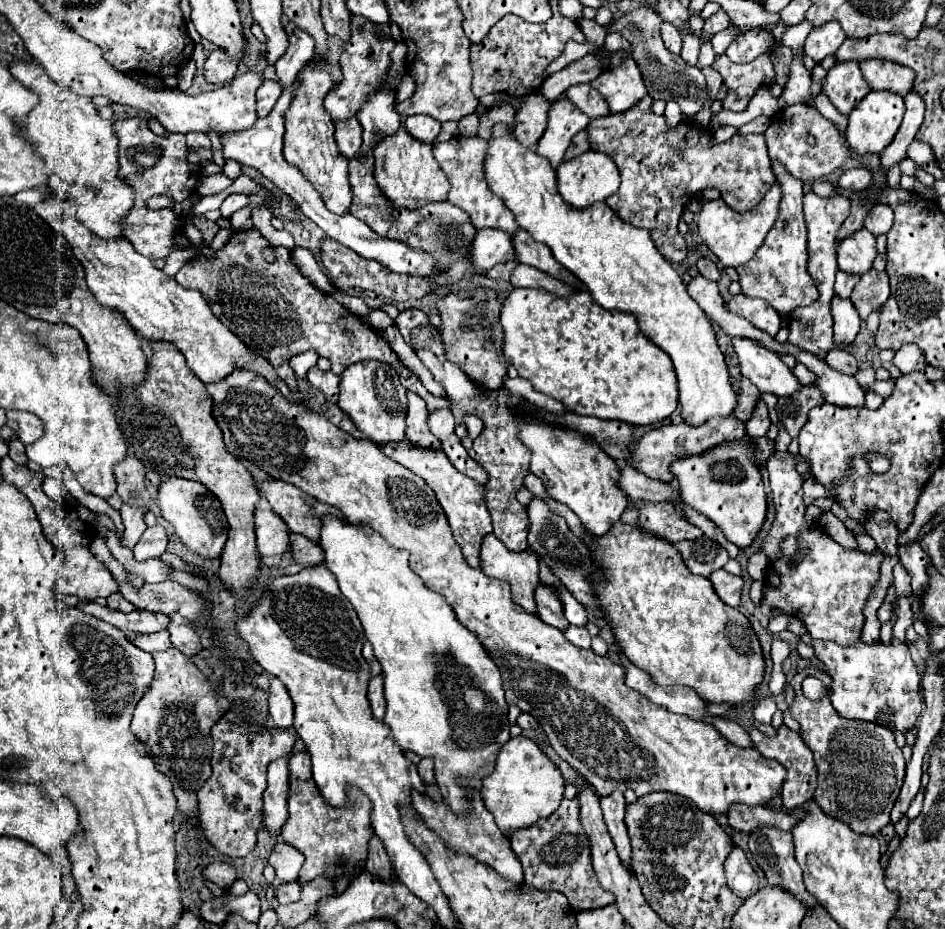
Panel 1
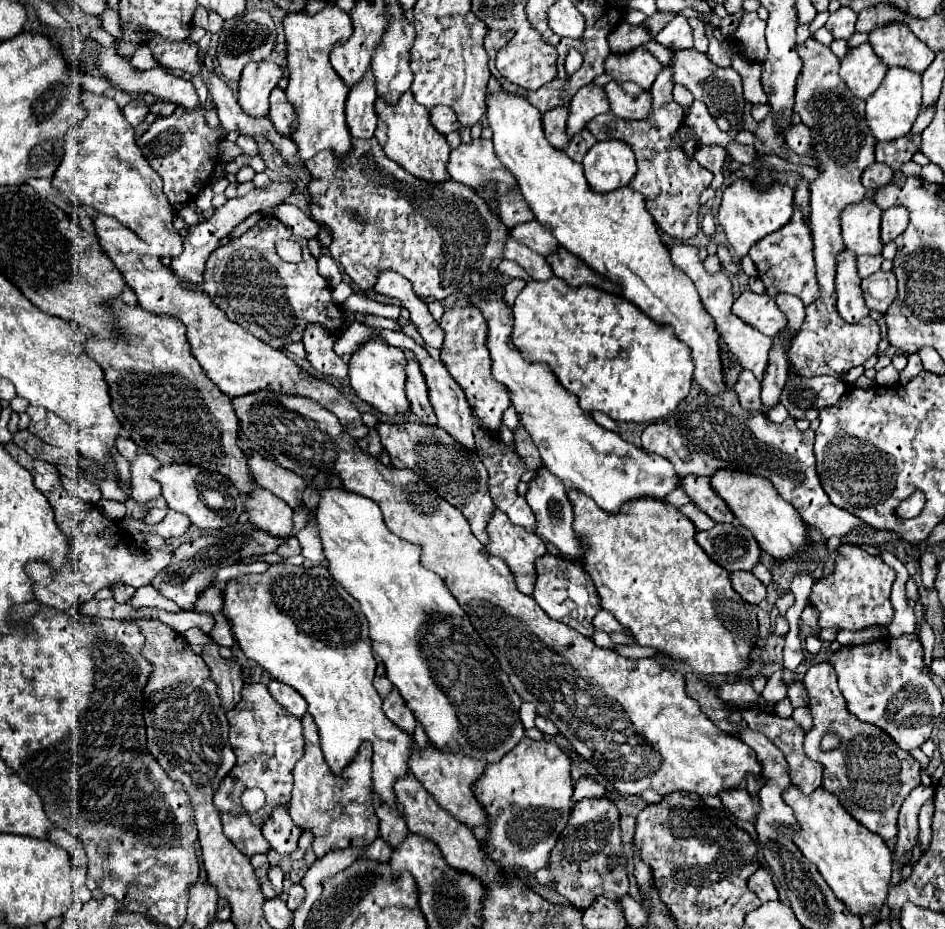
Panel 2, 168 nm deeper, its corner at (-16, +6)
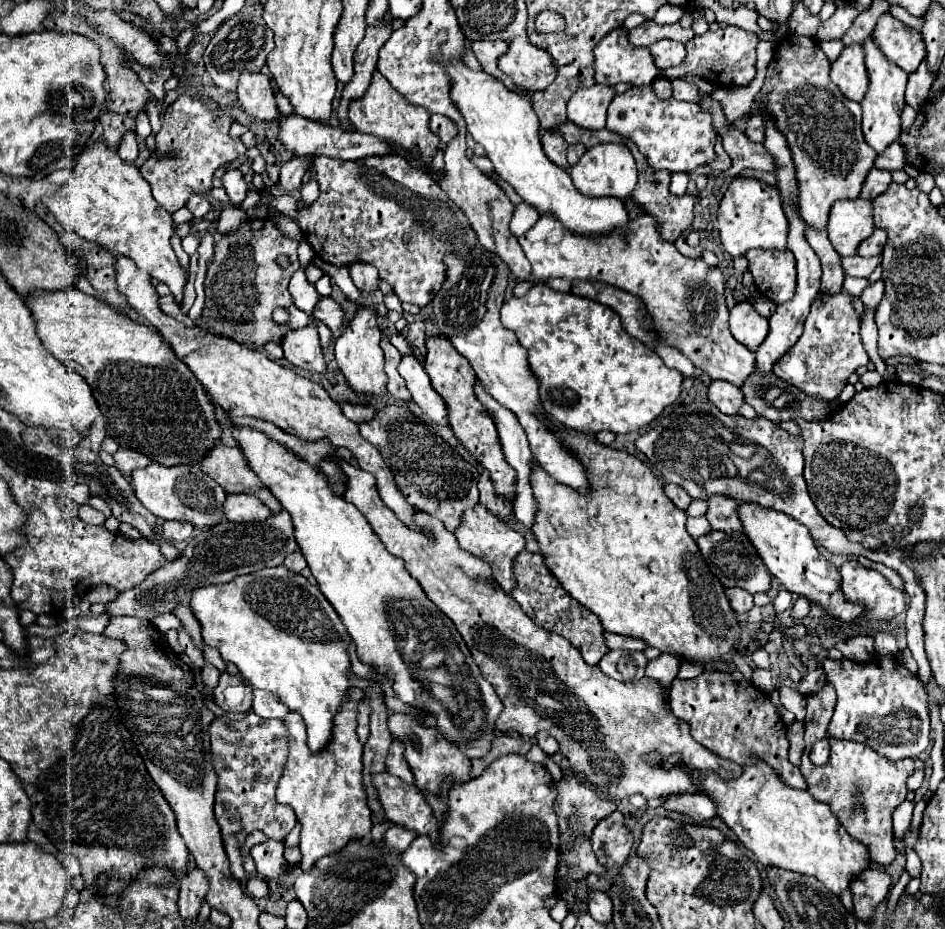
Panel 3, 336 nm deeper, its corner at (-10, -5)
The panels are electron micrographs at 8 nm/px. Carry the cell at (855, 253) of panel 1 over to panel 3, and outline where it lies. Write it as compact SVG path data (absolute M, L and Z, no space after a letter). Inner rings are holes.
M860 197L836 201L830 207L826 229L832 247L840 255L856 255L858 243L862 243L862 239L870 237L874 231L872 201L862 201Z

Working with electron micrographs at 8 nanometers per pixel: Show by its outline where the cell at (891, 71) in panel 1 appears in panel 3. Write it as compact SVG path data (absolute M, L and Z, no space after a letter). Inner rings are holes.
M884 13L878 19L874 29L874 41L878 43L882 53L906 73L916 71L920 61L926 57L920 31L894 19L890 13Z

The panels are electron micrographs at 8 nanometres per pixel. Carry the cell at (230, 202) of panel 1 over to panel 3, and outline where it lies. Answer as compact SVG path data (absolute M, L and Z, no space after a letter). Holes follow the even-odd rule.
M230 169L230 171L226 171L224 177L222 177L222 187L226 189L226 193L228 193L228 197L232 199L232 203L240 205L240 203L244 201L248 185L246 185L244 175L242 175L240 169Z

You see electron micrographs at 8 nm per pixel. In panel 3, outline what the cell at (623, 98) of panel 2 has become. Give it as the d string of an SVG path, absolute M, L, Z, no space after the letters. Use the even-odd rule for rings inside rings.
M652 85L632 87L624 95L616 95L608 109L606 129L624 139L630 139L654 169L690 173L702 163L716 159L714 143L718 133L712 125L710 113L704 111L698 103L686 103L674 97L658 99Z

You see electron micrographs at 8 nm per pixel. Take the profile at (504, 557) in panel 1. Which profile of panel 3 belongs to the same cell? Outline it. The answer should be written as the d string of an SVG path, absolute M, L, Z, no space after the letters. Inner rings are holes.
M478 503L476 507L464 511L462 523L456 527L454 535L456 535L456 539L464 551L476 555L478 559L486 561L492 567L492 575L494 575L494 579L502 591L510 593L514 589L512 561L514 561L514 555L518 555L518 551L522 551L526 547L526 541L518 531L510 529L506 523L502 523L496 515L492 515L486 507L482 507Z

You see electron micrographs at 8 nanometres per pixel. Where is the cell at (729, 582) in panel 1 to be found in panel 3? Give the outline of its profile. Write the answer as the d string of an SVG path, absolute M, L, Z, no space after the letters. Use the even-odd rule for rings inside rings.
M734 587L734 589L724 589L724 593L726 593L728 601L730 601L730 607L736 613L746 613L746 611L750 611L754 607L752 595L748 591L742 591L742 589Z

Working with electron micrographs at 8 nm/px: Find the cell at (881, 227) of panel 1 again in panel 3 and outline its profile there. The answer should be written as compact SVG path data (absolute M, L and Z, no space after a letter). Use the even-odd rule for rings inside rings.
M876 229L868 239L864 239L864 241L858 245L858 255L860 255L860 257L880 255L884 241L886 241L886 233L884 233L882 229Z

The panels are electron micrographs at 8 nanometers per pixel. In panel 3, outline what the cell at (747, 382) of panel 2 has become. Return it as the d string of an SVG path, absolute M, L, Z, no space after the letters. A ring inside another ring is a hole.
M712 381L708 385L708 401L718 407L726 415L738 413L738 407L742 405L742 391L740 387L732 383L722 383L722 381Z

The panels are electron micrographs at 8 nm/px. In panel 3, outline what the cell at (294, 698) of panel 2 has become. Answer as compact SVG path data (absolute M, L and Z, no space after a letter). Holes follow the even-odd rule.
M254 689L252 691L252 711L258 715L258 717L264 717L264 719L282 719L290 709L280 703L274 695L270 695L268 691L258 691Z

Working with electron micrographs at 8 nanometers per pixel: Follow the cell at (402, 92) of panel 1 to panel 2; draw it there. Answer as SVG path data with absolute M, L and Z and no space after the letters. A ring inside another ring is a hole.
M410 90L400 98L400 104L396 108L392 108L390 104L384 104L384 100L376 100L376 114L378 114L378 126L376 126L374 136L378 138L380 146L384 148L390 160L394 160L408 174L424 182L450 180L446 172L446 164L448 164L448 154L452 148L446 142L446 136L436 132L436 128L432 128L430 118L428 118L428 108L420 106L414 100L414 94Z

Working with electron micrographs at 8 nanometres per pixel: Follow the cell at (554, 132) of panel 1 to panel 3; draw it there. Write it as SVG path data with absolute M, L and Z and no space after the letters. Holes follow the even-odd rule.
M592 85L578 89L568 101L568 121L584 129L602 129L606 125L606 111L614 99L610 85Z

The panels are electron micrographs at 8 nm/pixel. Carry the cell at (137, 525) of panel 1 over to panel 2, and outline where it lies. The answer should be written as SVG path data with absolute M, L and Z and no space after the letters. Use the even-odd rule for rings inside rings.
M144 452L144 456L140 456L140 460L136 460L136 464L130 464L130 472L132 472L132 500L138 502L142 508L148 510L148 502L162 496L160 484L154 480L154 474L158 472L160 464L154 456L148 456L148 452Z

